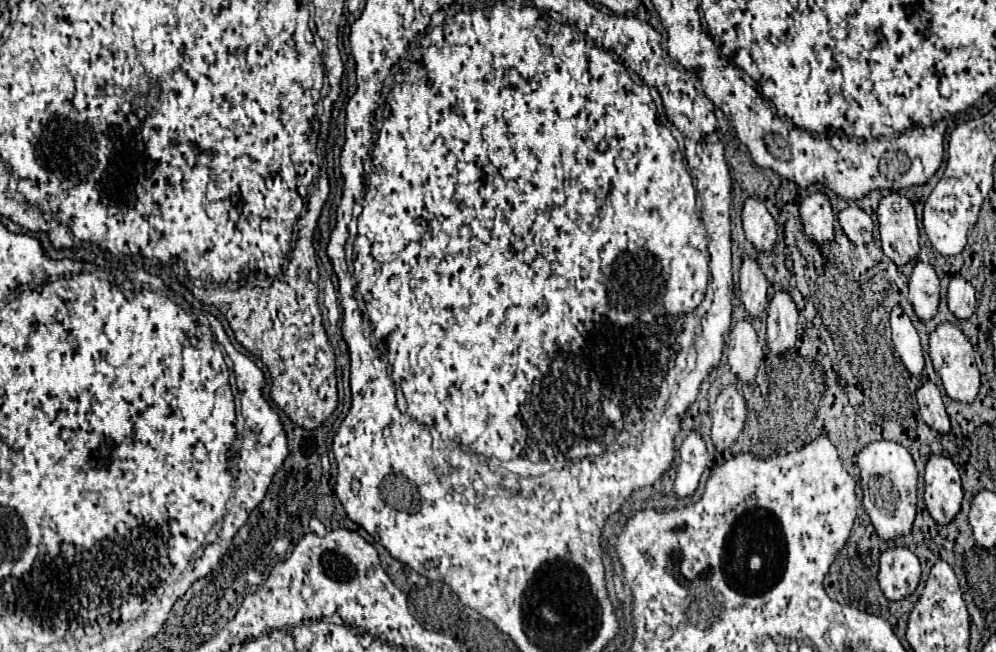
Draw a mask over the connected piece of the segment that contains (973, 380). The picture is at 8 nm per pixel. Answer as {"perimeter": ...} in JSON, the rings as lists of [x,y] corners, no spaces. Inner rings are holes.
{"perimeter":[[[941,323],[929,337],[929,357],[933,361],[935,373],[941,377],[945,393],[959,403],[973,403],[979,391],[979,369],[973,357],[973,347],[963,335],[963,331],[951,323]]]}

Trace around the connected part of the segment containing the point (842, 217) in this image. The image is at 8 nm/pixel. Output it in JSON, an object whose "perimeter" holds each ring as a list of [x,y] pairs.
{"perimeter":[[[849,205],[839,213],[839,225],[855,245],[867,245],[873,241],[873,221],[857,205]]]}

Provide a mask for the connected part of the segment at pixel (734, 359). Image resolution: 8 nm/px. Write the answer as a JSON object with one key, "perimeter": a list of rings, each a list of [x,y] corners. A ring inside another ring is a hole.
{"perimeter":[[[739,321],[731,329],[727,343],[729,367],[743,385],[753,383],[759,363],[763,361],[763,349],[757,341],[757,331],[749,321]]]}

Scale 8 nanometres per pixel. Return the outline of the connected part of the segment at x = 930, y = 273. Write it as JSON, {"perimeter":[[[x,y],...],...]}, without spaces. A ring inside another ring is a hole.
{"perimeter":[[[917,261],[909,281],[909,301],[915,315],[927,321],[937,315],[939,309],[939,279],[931,263]]]}

